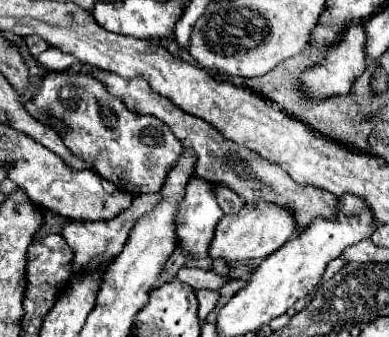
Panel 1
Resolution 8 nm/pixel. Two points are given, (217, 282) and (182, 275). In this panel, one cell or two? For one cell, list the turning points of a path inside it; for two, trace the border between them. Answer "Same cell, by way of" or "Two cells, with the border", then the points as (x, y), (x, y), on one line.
Same cell, by way of (200, 276)

